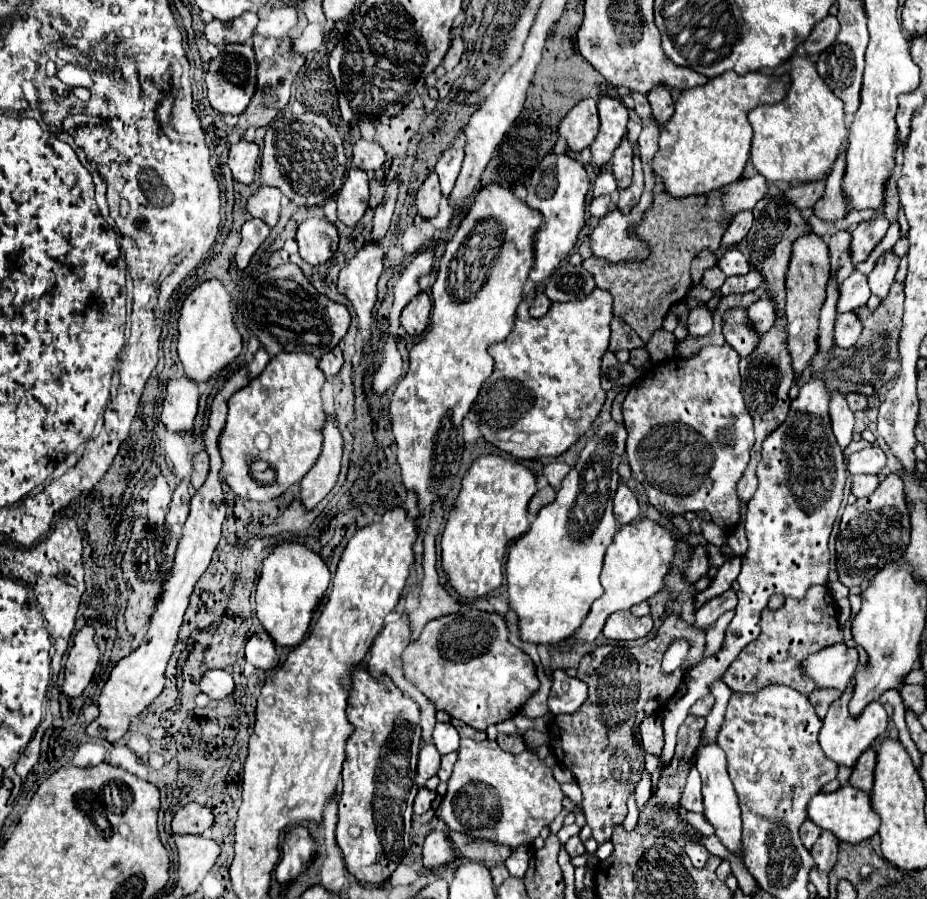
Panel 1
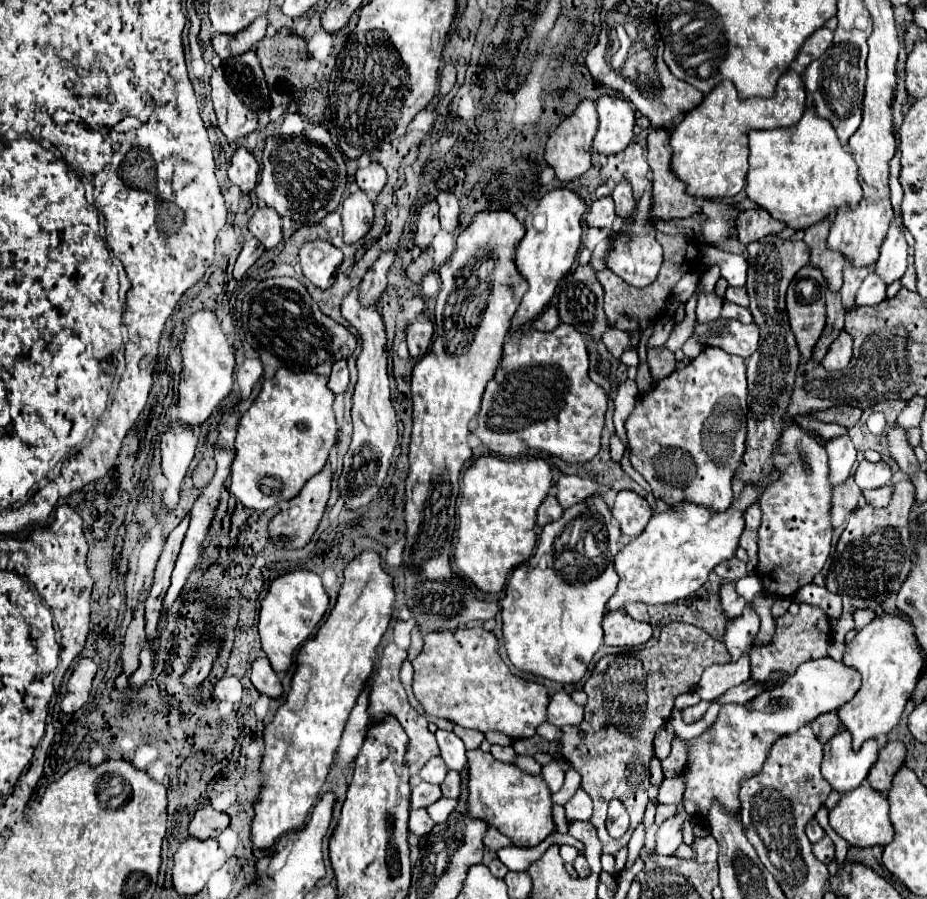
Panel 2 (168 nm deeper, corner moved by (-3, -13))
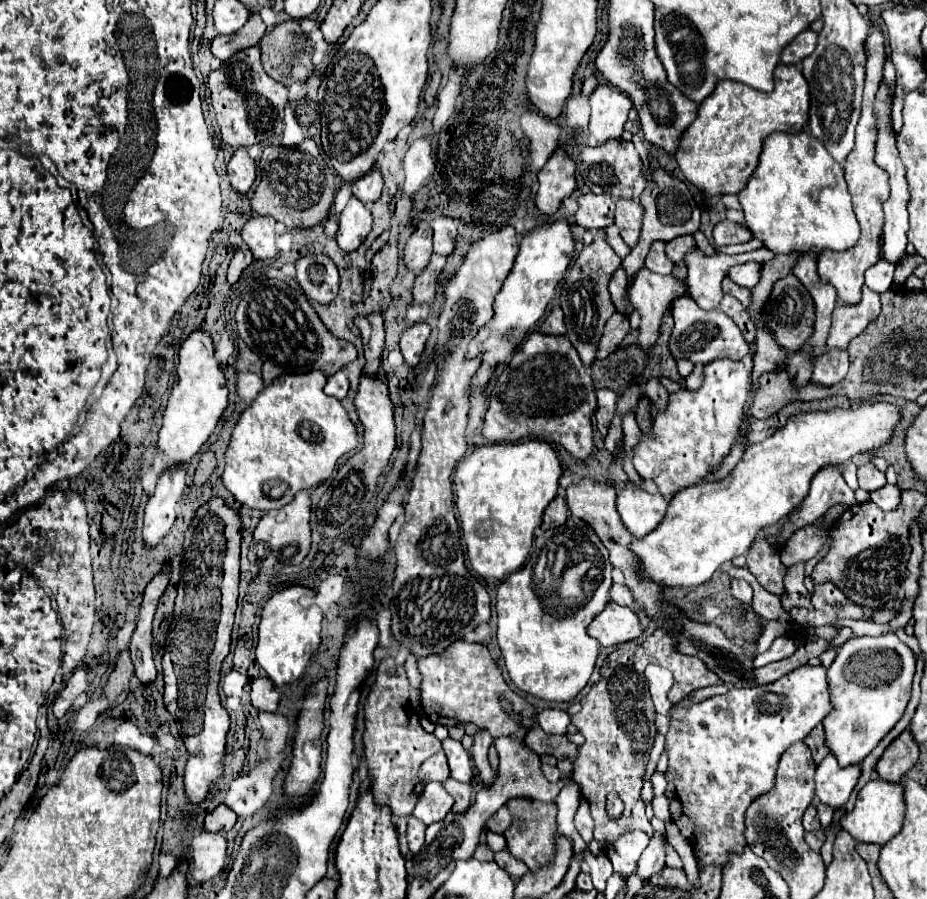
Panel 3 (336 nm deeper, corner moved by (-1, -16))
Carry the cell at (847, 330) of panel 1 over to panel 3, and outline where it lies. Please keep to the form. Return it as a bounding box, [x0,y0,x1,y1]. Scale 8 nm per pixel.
[812,350,848,388]

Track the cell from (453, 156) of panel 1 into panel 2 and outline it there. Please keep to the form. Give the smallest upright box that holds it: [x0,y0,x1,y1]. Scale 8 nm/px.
[436,191,460,233]

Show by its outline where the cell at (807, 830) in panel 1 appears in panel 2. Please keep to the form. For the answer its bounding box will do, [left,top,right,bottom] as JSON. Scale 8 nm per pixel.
[806,819,826,843]

